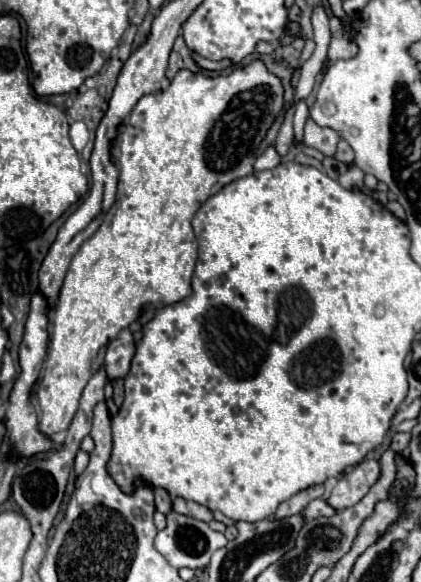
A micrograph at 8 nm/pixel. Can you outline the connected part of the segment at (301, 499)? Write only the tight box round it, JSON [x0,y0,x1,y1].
[275,485,323,519]

